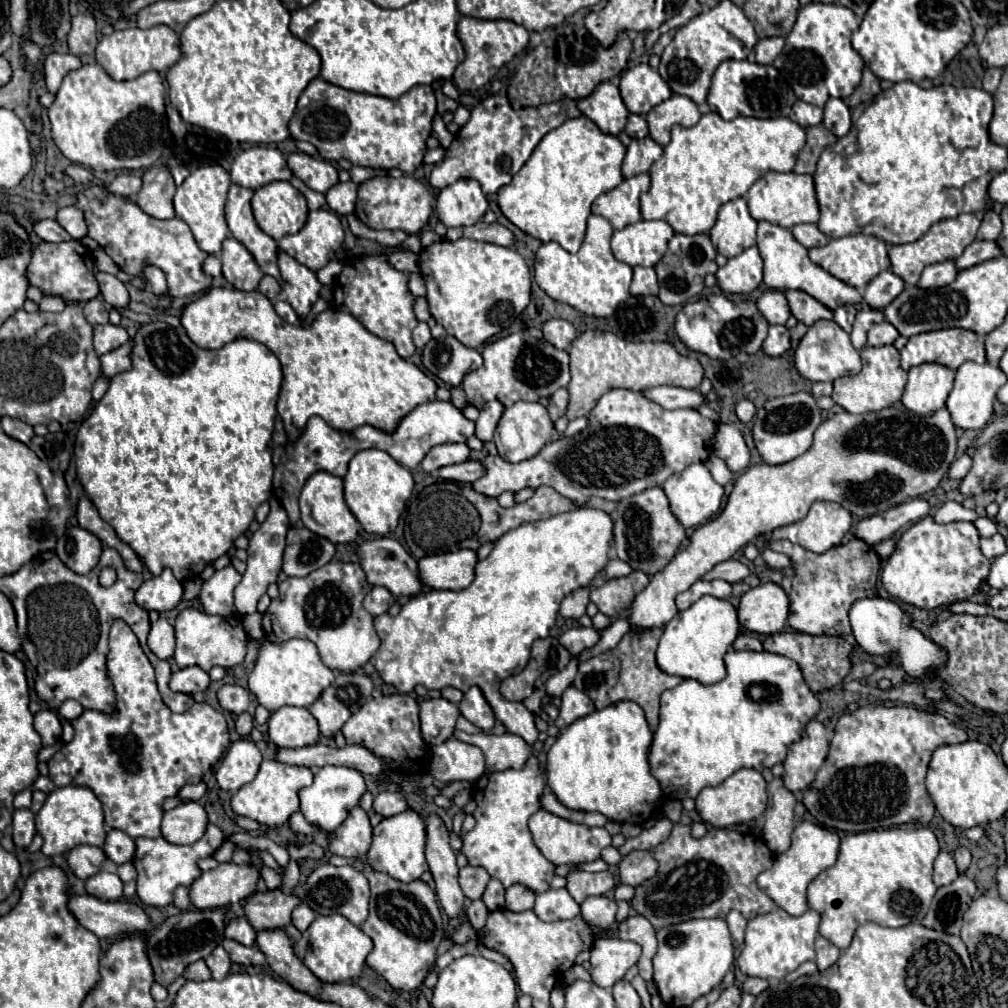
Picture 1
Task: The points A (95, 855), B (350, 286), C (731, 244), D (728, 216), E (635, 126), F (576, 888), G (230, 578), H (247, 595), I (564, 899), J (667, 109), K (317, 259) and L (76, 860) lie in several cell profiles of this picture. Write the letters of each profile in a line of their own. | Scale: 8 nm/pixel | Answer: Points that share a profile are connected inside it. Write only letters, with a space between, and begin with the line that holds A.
A L
B
C D
E
F
G
H
I
J
K

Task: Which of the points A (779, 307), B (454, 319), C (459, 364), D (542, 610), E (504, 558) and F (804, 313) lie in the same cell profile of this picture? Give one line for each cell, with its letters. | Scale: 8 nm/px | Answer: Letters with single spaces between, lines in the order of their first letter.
A
B
C
D E
F

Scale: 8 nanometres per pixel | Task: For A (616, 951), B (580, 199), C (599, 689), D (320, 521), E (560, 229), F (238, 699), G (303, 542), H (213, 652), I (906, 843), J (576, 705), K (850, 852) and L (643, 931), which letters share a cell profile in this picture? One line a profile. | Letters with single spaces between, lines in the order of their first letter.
A
B E
C
D
F
G
H
I K
J
L

